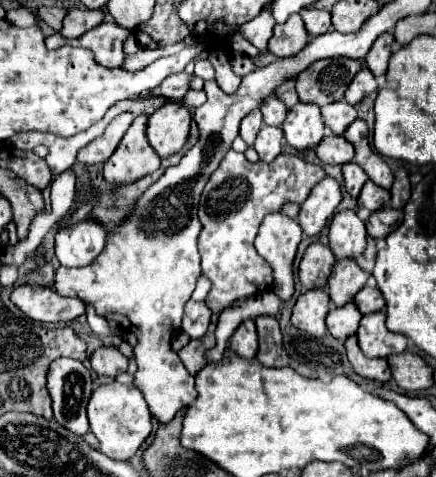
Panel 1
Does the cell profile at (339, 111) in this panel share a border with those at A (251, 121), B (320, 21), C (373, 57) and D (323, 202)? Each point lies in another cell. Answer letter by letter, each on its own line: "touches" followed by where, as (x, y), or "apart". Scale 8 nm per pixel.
A: apart
B: apart
C: apart
D: apart

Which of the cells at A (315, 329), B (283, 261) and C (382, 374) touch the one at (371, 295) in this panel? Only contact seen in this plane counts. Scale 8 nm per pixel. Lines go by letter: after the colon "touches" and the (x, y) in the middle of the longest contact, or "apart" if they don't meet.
A: apart
B: apart
C: apart

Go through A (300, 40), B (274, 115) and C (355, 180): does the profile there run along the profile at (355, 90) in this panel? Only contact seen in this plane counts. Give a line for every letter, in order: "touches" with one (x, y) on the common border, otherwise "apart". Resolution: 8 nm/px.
A: apart
B: apart
C: apart

